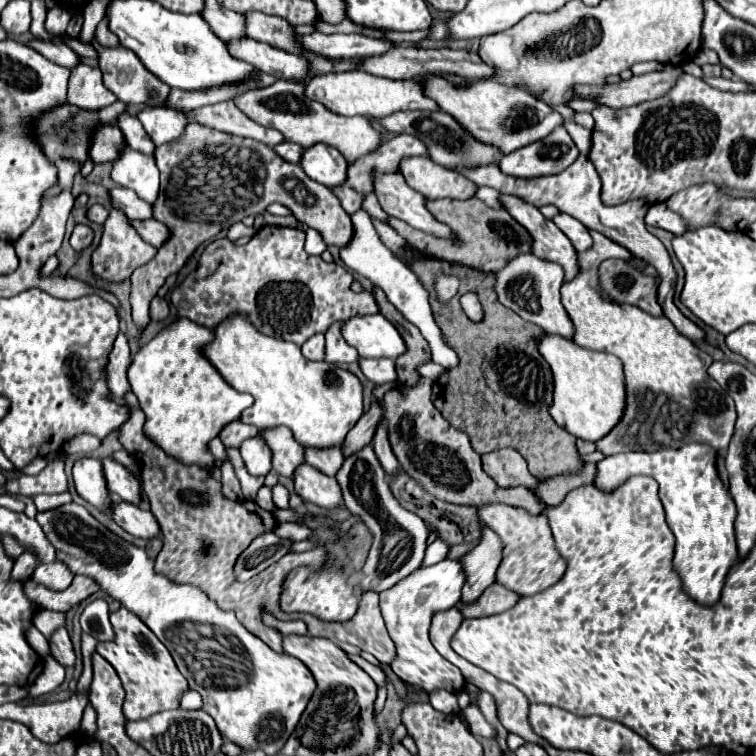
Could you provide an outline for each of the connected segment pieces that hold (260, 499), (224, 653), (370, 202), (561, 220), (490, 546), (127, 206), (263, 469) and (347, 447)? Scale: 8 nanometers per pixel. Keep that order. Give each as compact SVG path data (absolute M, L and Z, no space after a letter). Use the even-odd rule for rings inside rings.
M263 485L256 496L255 502L265 510L273 512L276 509L276 506L272 500L272 491L266 485Z
M66 503L66 505L60 505L60 507L56 507L56 509L50 509L50 511L42 511L42 513L38 513L36 515L36 521L40 523L40 527L42 527L42 531L44 531L44 535L48 537L48 541L54 545L54 549L56 549L56 559L58 561L62 561L74 575L76 573L80 573L80 575L86 575L86 577L92 577L98 585L100 585L100 589L102 591L106 591L112 599L116 599L116 601L120 601L126 609L130 609L132 613L136 613L142 621L144 621L144 625L170 649L170 653L172 653L172 657L174 657L174 661L176 661L176 665L178 665L178 669L180 669L180 673L188 679L188 683L190 683L190 689L194 689L194 691L198 691L200 695L202 695L202 701L204 701L204 711L216 721L216 725L218 725L218 729L220 729L220 733L224 735L224 739L228 739L228 741L232 741L232 743L236 743L236 745L240 745L244 751L252 751L252 749L262 749L266 755L276 755L280 749L282 749L282 745L286 743L286 739L292 735L292 731L294 731L294 727L296 727L296 723L300 721L300 715L304 713L304 709L306 709L306 705L308 705L308 701L310 701L310 697L312 697L312 693L316 691L316 681L314 681L314 677L312 677L312 673L310 673L310 669L300 661L300 659L294 659L292 655L288 655L288 653L276 653L274 649L270 649L268 645L264 645L264 641L260 641L254 633L250 633L238 619L236 619L236 615L232 613L232 611L222 611L206 593L202 593L200 589L196 589L196 587L192 587L192 585L180 585L180 583L174 583L174 581L170 581L170 579L166 579L166 577L162 577L162 575L158 575L158 573L154 573L154 565L152 565L152 561L148 559L148 555L144 553L144 549L140 549L140 547L134 547L132 543L128 543L128 541L124 541L124 539L120 539L118 535L114 535L112 531L108 531L108 529L104 529L82 505L78 505L78 503ZM236 647L240 647L244 653L234 653L234 649ZM196 649L202 649L202 655L196 655Z
M370 193L370 195L364 199L362 209L364 209L372 219L378 219L378 221L382 221L382 223L386 223L386 221L388 221L388 215L386 215L386 213L382 211L382 207L378 205L378 199L376 199L376 195L374 195L374 193Z
M558 213L556 215L556 219L552 219L556 225L558 225L558 229L572 241L572 245L578 249L578 247L592 247L592 237L590 237L590 233L588 233L588 229L580 223L580 221L576 221L574 217L570 217L570 215L564 215L564 213Z
M486 527L484 537L478 547L474 547L466 557L462 559L464 571L466 571L466 585L462 587L462 603L476 603L484 589L492 585L492 577L496 575L498 563L502 559L500 539L496 533Z
M116 187L112 189L112 205L122 209L128 219L154 219L152 217L152 205L148 205L146 201L142 201L134 191L130 189L124 189L124 187Z
M260 433L244 441L244 445L240 445L240 453L250 475L266 475L272 469L272 451L264 445L264 437L260 437Z
M372 401L368 413L362 415L362 419L350 429L348 437L346 437L346 443L342 447L344 455L352 455L356 453L358 449L362 449L364 445L368 445L376 433L376 425L380 425L380 421L384 419L384 409L378 401Z

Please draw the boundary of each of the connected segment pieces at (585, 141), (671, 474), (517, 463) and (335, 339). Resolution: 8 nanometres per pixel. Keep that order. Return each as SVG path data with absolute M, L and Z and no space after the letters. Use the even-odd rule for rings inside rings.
M566 121L564 127L566 127L566 131L570 133L572 141L576 143L580 155L588 155L588 149L590 149L590 131L584 129L584 127L580 127L580 125L574 123L574 121Z
M688 443L680 449L662 449L662 451L654 451L654 453L632 451L632 453L610 455L610 457L596 463L594 485L600 487L600 491L604 491L604 493L612 493L618 489L618 485L628 481L628 477L632 477L632 475L648 475L648 477L656 479L660 485L658 495L660 495L660 501L664 505L666 523L676 537L674 569L682 579L682 591L700 605L714 605L720 599L728 571L732 569L732 565L736 565L740 561L736 537L734 537L736 505L716 473L716 451L704 443Z
M502 449L496 453L482 455L484 471L500 485L500 487L528 487L538 489L538 479L532 477L532 473L526 467L524 457L520 457L514 449Z
M334 321L334 325L330 325L330 329L326 331L326 361L336 363L336 365L344 365L344 363L352 363L358 359L356 349L352 349L352 345L348 345L344 341L344 337L340 335L344 321Z

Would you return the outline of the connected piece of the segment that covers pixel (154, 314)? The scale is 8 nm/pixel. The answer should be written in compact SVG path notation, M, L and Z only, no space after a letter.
M154 297L152 299L152 303L150 303L150 317L152 319L164 319L164 317L168 317L168 313L170 313L170 309L168 309L168 303L162 299L162 297Z

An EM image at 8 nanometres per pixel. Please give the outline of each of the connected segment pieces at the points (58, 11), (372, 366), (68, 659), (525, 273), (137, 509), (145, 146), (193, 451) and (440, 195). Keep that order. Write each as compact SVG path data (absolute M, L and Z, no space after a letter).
M54 7L54 9L48 11L44 27L46 27L46 31L52 33L52 35L64 35L64 33L66 33L66 27L68 27L68 23L70 23L70 19L72 19L72 15L70 15L66 9Z
M360 359L362 373L374 383L374 385L386 385L396 381L396 367L392 359Z
M66 629L54 631L54 635L50 637L50 653L64 667L66 665L74 665L76 657L74 657L74 649L72 649L72 643L70 643L70 637L68 637Z
M520 255L514 257L504 269L496 273L496 293L502 305L516 311L524 321L530 321L542 327L550 335L560 335L568 341L574 339L574 325L564 305L560 303L560 287L564 283L564 271L560 265L542 261L534 255Z
M118 501L112 507L112 517L124 531L128 531L134 537L154 539L160 535L160 525L156 525L156 519L152 517L150 509L146 507Z
M122 115L118 119L118 127L122 129L124 133L124 139L126 139L126 145L140 151L140 153L148 153L152 157L156 145L152 145L152 139L148 137L148 133L144 133L144 127L140 125L138 119L130 117L130 115Z
M176 317L150 343L138 349L128 369L132 391L146 413L144 433L168 455L204 469L214 467L214 457L206 449L208 441L214 439L226 423L238 419L240 413L254 403L252 395L230 387L224 377L220 377L220 373L208 365L202 349L212 339L214 331L194 325L194 321Z
M406 157L400 163L400 173L406 183L426 199L472 199L478 189L476 183L458 171L444 169L428 157Z

